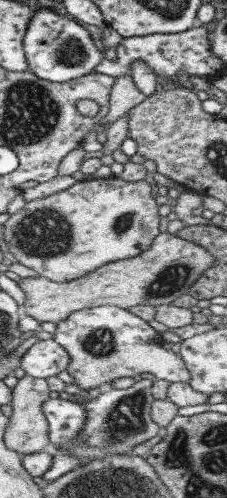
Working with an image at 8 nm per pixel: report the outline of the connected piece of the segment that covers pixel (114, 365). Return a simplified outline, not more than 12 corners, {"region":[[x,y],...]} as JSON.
{"region":[[128,309],[73,312],[53,339],[85,390],[142,372],[190,380]]}

